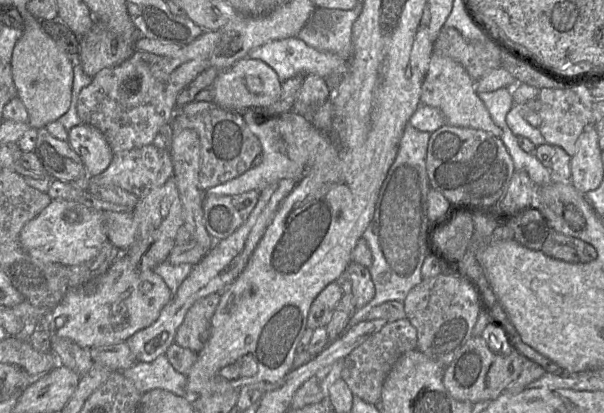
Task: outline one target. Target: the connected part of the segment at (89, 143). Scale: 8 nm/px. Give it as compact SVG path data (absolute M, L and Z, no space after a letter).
M87 124L71 128L68 131L68 143L80 156L86 170L84 177L69 183L76 189L87 191L90 179L109 167L114 153L104 135Z

